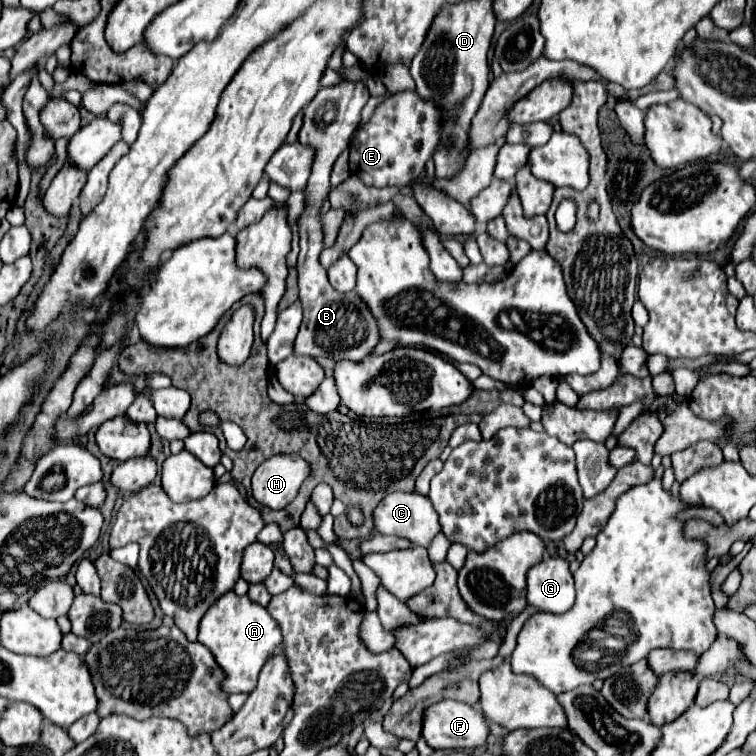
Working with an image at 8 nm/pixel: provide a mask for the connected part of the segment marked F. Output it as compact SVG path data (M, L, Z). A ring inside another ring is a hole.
M440 701L424 713L424 733L422 737L428 741L432 749L472 749L486 743L490 735L488 719L480 709L474 709L472 705L460 703L460 701Z

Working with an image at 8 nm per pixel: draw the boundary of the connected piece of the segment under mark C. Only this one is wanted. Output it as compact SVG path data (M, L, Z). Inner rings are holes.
M404 491L388 493L378 503L372 517L374 517L374 531L376 533L404 537L404 539L408 539L408 541L412 541L414 545L420 545L420 547L428 547L432 543L432 539L436 537L436 533L440 531L438 513L432 507L432 501L428 497L416 493L416 491L412 491L412 493L404 493Z

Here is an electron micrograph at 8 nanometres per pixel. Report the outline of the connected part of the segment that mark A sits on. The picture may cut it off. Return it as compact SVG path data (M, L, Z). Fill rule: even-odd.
M228 591L220 595L214 603L212 609L206 611L206 615L200 621L200 631L198 631L198 641L208 645L212 649L216 661L226 673L224 691L226 693L250 693L256 687L258 673L266 659L270 657L272 649L282 641L280 627L276 621L268 615L266 607L254 603L248 599L248 595L236 595L234 591Z

